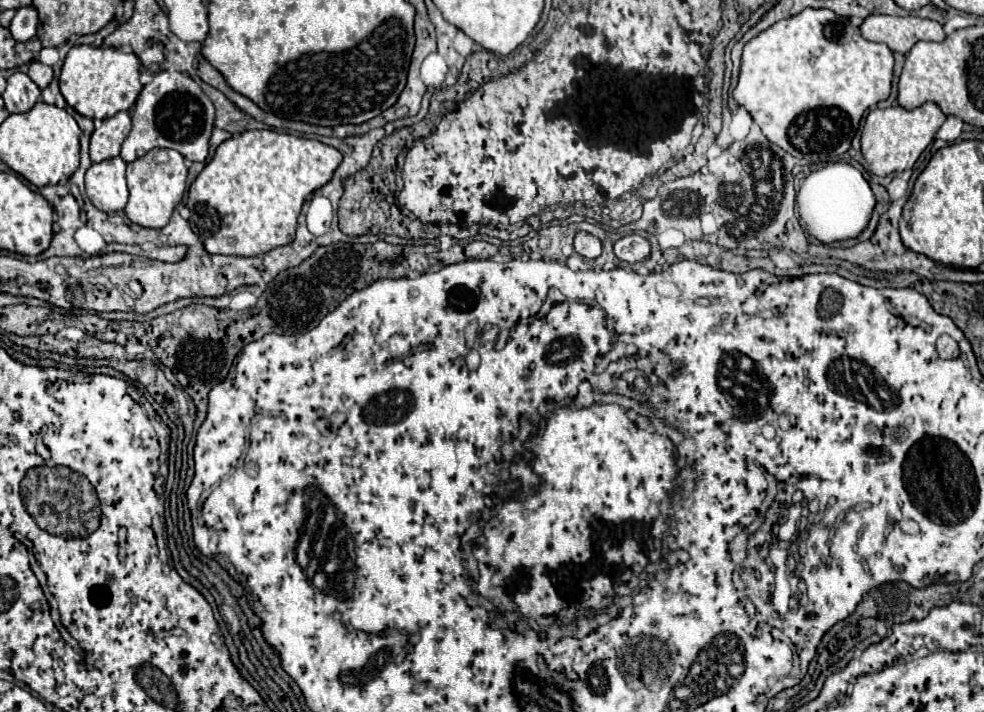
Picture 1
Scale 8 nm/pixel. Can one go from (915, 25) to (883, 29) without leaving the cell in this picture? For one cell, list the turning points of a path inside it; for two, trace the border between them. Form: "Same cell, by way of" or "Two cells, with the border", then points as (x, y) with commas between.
Same cell, by way of (899, 31)

